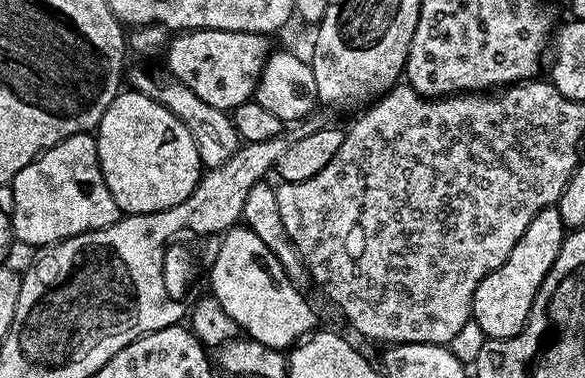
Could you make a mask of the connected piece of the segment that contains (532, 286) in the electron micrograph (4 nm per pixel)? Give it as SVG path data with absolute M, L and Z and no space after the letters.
M548 206L539 212L539 216L535 216L535 220L531 220L531 224L527 224L527 232L523 232L523 236L519 236L519 244L511 248L511 256L507 256L507 260L503 260L503 264L487 275L479 288L475 288L471 318L479 324L479 328L483 328L486 339L514 338L525 329L535 296L551 264L555 264L559 256L566 233L567 228L556 206Z

